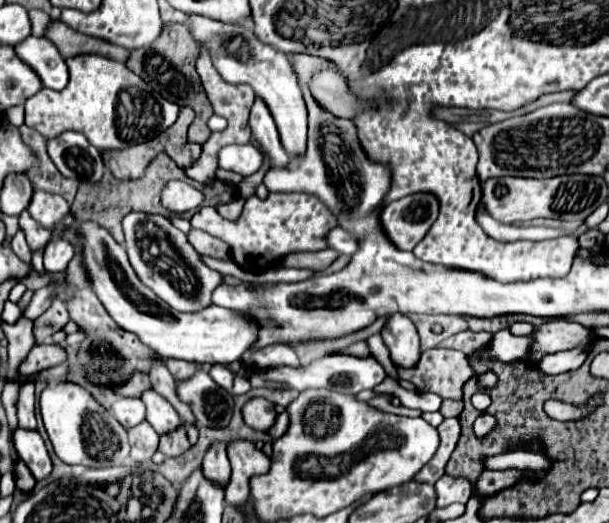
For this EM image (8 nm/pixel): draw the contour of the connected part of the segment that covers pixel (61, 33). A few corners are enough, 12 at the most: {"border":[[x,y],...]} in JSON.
{"border":[[61,20],[47,38],[65,58],[99,54],[127,62],[131,52],[67,28]]}

